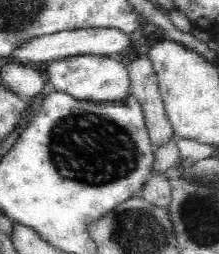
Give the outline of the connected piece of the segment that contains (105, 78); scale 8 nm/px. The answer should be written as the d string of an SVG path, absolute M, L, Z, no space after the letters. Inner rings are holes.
M73 55L48 63L45 74L50 90L62 91L75 99L93 102L120 101L130 95L128 69L118 57L100 55Z

